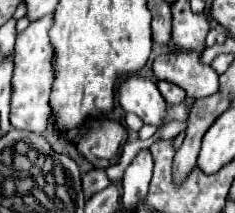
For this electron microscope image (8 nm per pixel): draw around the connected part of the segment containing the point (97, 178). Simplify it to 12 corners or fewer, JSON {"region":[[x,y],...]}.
{"region":[[93,169],[83,175],[87,197],[103,191],[111,181],[105,169]]}

